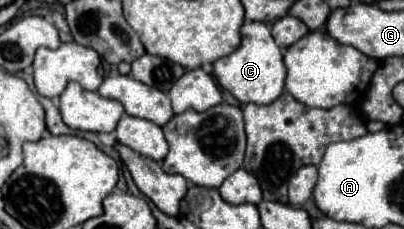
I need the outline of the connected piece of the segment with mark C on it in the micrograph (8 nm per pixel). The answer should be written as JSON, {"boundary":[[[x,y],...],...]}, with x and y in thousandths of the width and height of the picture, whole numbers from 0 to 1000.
{"boundary":[[[606,96],[597,131],[597,201],[567,236],[562,253],[542,253],[527,297],[532,297],[532,341],[537,358],[567,393],[597,454],[666,454],[681,445],[700,410],[700,367],[705,367],[705,279],[700,279],[700,236],[691,201],[681,192],[671,157],[671,122],[656,96]]]}

